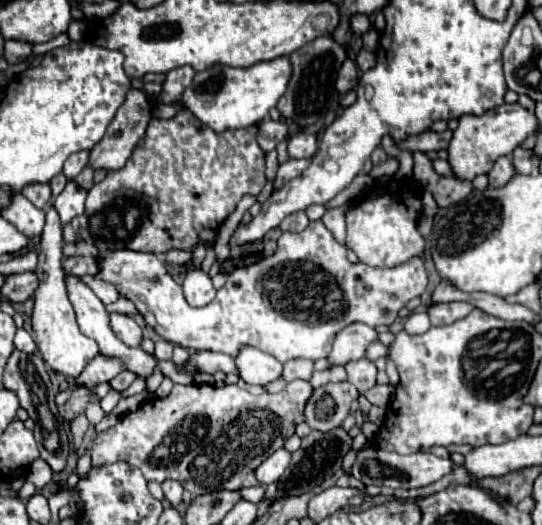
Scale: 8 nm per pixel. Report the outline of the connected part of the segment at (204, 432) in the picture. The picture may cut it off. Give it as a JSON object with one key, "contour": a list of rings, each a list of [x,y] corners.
{"contour":[[[294,380],[294,382],[288,382],[286,388],[278,394],[260,394],[260,396],[252,396],[250,392],[238,388],[236,384],[232,386],[212,386],[212,384],[190,384],[190,386],[182,386],[182,384],[174,384],[170,396],[166,398],[150,398],[146,400],[138,410],[126,414],[116,426],[108,428],[106,432],[100,432],[94,442],[92,442],[92,466],[102,466],[102,464],[114,464],[116,460],[124,460],[136,468],[142,470],[144,478],[146,480],[156,480],[156,482],[162,482],[166,478],[172,478],[172,480],[178,480],[186,490],[190,490],[194,496],[200,496],[200,494],[206,494],[206,492],[218,492],[218,490],[240,490],[244,486],[256,486],[256,478],[254,478],[254,470],[278,448],[284,446],[286,438],[290,438],[294,434],[294,426],[304,422],[304,408],[306,408],[306,402],[310,400],[310,394],[314,392],[312,384],[306,382],[306,380]]]}

